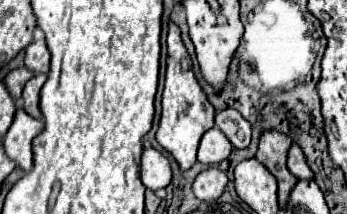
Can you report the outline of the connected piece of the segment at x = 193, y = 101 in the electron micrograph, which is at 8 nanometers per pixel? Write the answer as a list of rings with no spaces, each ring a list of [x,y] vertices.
[[[169,22],[169,36],[167,36],[167,74],[165,74],[165,90],[163,90],[163,112],[157,130],[157,142],[179,162],[183,170],[189,170],[197,158],[197,146],[201,136],[213,128],[215,108],[207,100],[201,84],[193,74],[193,62],[187,48],[181,42],[179,26]]]

